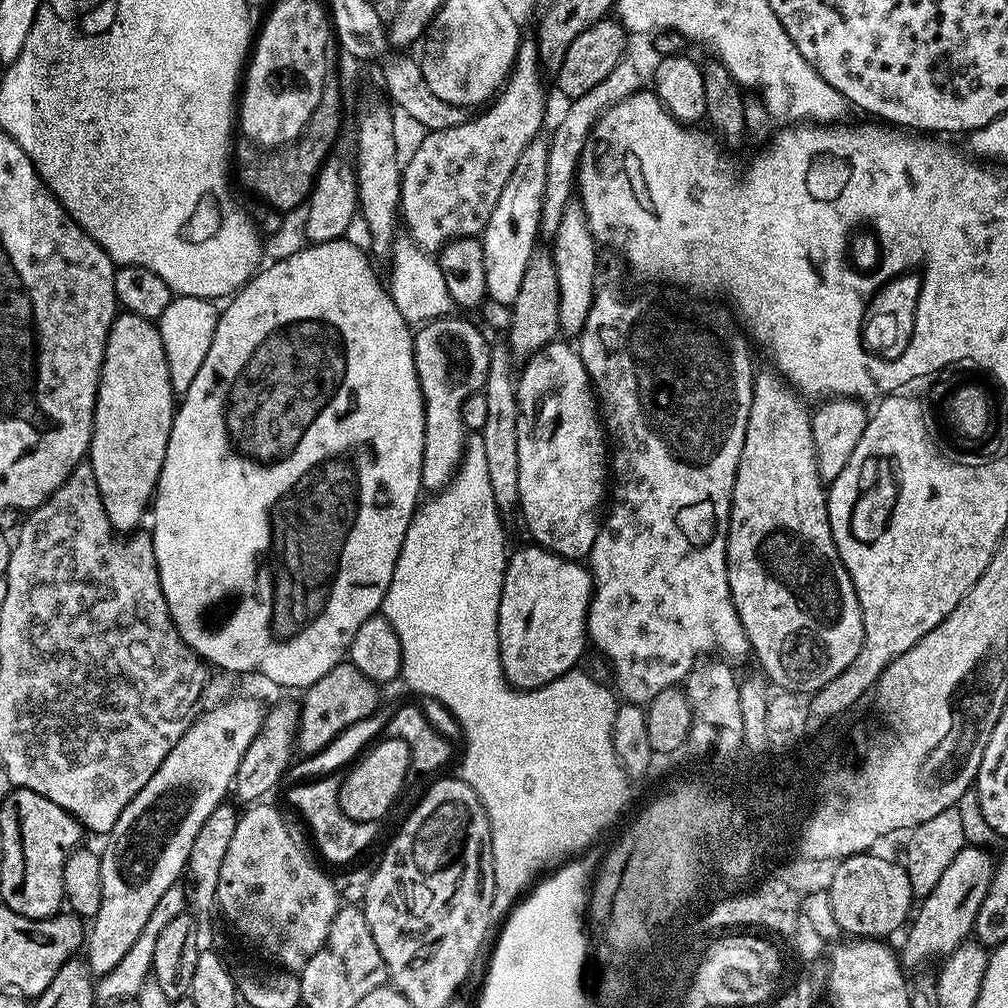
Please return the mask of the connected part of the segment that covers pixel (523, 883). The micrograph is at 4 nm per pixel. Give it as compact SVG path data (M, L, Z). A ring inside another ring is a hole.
M472 434L465 439L464 442L464 456L460 459L460 468L456 471L456 476L453 480L449 482L447 486L441 491L429 495L427 497L429 500L425 499L423 503L417 507L414 515L412 515L412 521L410 526L406 530L406 538L402 542L402 550L398 554L398 562L394 566L394 578L390 578L390 586L386 590L386 598L382 605L382 614L390 622L390 626L394 626L394 634L398 634L398 642L402 646L402 666L400 667L400 676L402 680L408 683L408 688L412 692L417 692L417 697L423 698L429 696L430 698L437 699L442 706L449 709L452 712L453 718L457 720L460 724L460 731L462 733L462 745L464 744L464 772L462 772L463 780L469 784L474 790L474 794L478 794L478 798L482 802L482 806L486 810L488 815L488 821L490 822L490 834L492 835L492 865L494 866L494 898L492 899L492 905L490 906L490 918L493 922L500 922L509 915L510 912L516 907L518 901L536 884L537 881L541 879L549 870L555 870L565 863L569 858L575 857L577 854L584 852L585 849L589 847L593 842L592 839L599 834L603 828L608 828L616 819L620 816L620 811L624 808L624 803L628 800L628 784L630 784L629 777L624 775L622 766L616 761L616 755L614 754L614 746L612 745L612 723L614 722L614 714L618 707L617 697L614 695L613 689L608 688L604 684L599 684L592 676L587 676L586 673L580 672L581 670L573 670L567 672L565 676L559 676L554 682L550 682L546 686L541 688L529 688L527 690L521 690L518 688L513 688L509 685L508 679L504 676L504 671L502 670L502 662L500 661L500 643L498 642L498 606L500 605L500 599L502 598L502 582L504 581L504 571L508 565L508 557L510 555L510 548L504 545L504 524L505 521L500 515L498 506L494 502L494 493L490 487L490 477L487 470L486 463L486 453L484 449L484 443L482 438L478 434Z

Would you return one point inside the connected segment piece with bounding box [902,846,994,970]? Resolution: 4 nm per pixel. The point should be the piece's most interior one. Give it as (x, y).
(944, 920)

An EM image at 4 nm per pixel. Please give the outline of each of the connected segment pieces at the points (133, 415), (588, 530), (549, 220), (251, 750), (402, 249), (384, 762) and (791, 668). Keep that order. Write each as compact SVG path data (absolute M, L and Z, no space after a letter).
M121 311L110 326L110 334L106 338L106 350L104 361L100 371L100 385L96 395L96 409L94 410L94 422L92 423L92 444L88 448L87 463L92 465L94 478L98 482L98 494L102 498L102 506L106 510L106 518L110 518L110 526L117 534L131 534L141 527L140 519L145 519L150 505L156 495L156 484L160 481L160 471L166 458L166 446L170 442L170 430L172 429L172 417L174 415L174 393L170 386L170 374L166 366L166 350L162 350L162 338L159 327L153 321L142 318L133 312Z
M553 342L545 348L538 350L533 356L523 361L524 373L519 373L516 386L516 397L518 398L518 494L520 503L518 505L519 515L524 515L524 524L528 532L533 536L539 547L550 550L554 554L564 556L568 560L583 561L592 552L594 538L598 538L600 525L602 523L602 509L604 504L604 492L606 496L606 477L610 472L610 448L606 443L606 432L602 427L602 416L598 411L598 401L594 395L594 389L588 379L588 371L585 370L580 360L580 353L575 347L568 344Z
M625 58L620 61L598 86L592 87L582 98L571 101L564 112L564 117L556 124L552 137L547 137L548 157L546 158L546 190L542 198L542 210L540 211L540 236L551 238L558 230L562 222L562 210L574 199L574 181L576 169L580 166L580 155L588 141L588 135L592 132L593 126L600 121L600 116L606 110L610 110L618 102L622 102L628 96L641 91L640 72Z
M276 704L267 709L264 717L264 725L258 730L258 734L246 746L246 754L242 754L242 762L238 762L236 778L232 781L231 791L236 792L235 799L241 805L251 806L263 801L268 792L276 783L285 779L285 773L293 763L294 745L296 742L296 727L300 725L300 709L293 704Z
M406 234L397 235L392 242L390 261L392 277L386 280L388 293L398 306L398 314L410 326L429 324L432 320L442 320L456 308L454 298L446 287L446 278L440 269L439 259L431 252L423 252Z
M384 738L373 743L343 773L344 781L341 784L341 792L338 794L338 802L342 806L342 814L354 822L380 822L382 818L396 804L404 783L410 777L412 766L412 751L406 746L406 742L395 738Z
M775 370L769 372L757 371L752 377L752 401L750 402L750 418L746 422L746 438L742 442L742 454L738 458L738 470L734 478L732 491L732 509L728 515L728 585L734 602L734 610L744 627L751 655L756 655L760 663L759 671L769 681L772 680L780 688L788 692L817 692L826 682L838 678L854 662L858 650L862 650L864 627L862 626L862 610L858 602L858 594L854 590L854 582L842 562L836 549L836 543L828 521L828 494L825 485L818 474L818 462L814 450L814 434L812 433L812 418L810 408L804 404L795 388Z

